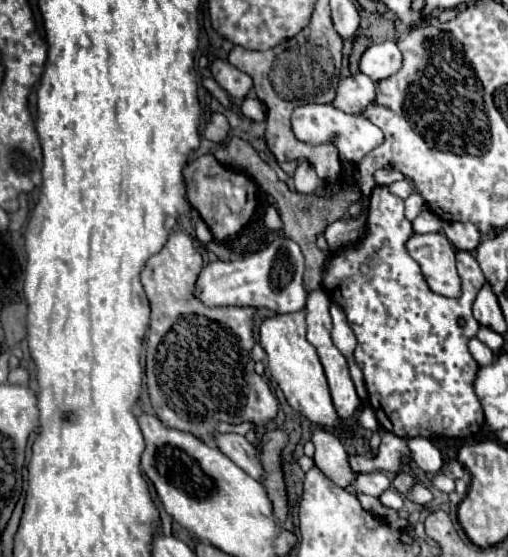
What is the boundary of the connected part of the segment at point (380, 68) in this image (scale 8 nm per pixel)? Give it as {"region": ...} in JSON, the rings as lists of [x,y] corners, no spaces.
{"region":[[[383,41],[379,45],[371,45],[359,63],[361,73],[371,77],[373,81],[387,79],[401,67],[401,53],[395,41]]]}

